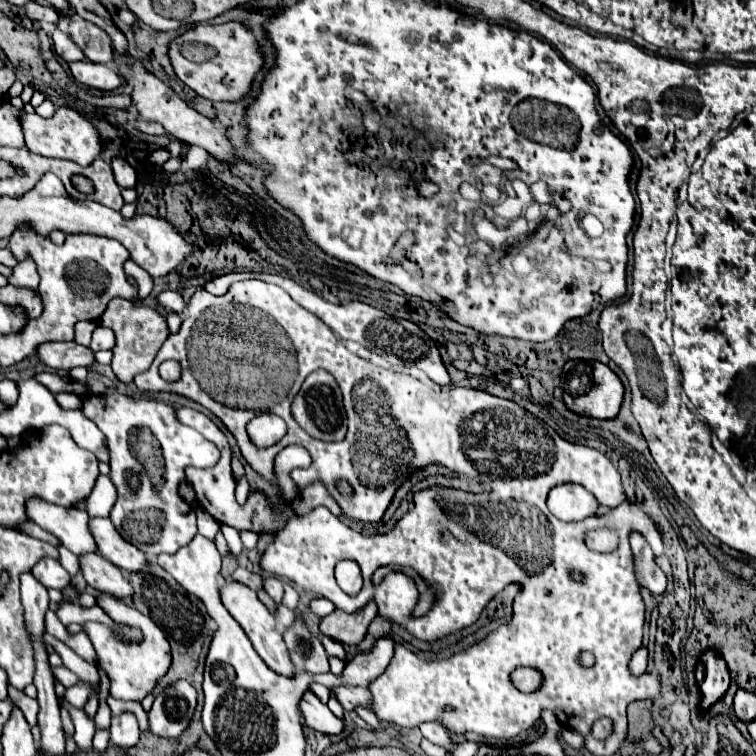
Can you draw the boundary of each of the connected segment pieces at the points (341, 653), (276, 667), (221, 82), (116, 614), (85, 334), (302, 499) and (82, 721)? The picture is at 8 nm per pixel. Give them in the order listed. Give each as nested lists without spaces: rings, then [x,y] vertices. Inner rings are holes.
[[[324,636],[322,639],[322,644],[329,656],[335,656],[342,660],[345,659],[346,653],[342,643],[333,640],[328,636]]]
[[[228,582],[228,584],[222,584],[220,588],[220,594],[222,594],[222,602],[226,606],[226,610],[234,616],[234,620],[242,626],[242,630],[246,632],[246,636],[250,638],[254,650],[258,652],[258,656],[274,670],[274,672],[280,672],[288,678],[294,678],[296,676],[296,668],[288,656],[288,648],[282,640],[282,634],[278,632],[276,628],[276,618],[270,614],[270,610],[258,600],[256,592],[250,590],[248,586],[244,584],[238,584],[238,582]]]
[[[226,22],[226,24],[220,24],[220,26],[202,26],[200,24],[200,26],[194,26],[194,28],[186,30],[184,34],[180,34],[178,38],[174,38],[168,44],[168,58],[170,58],[170,64],[172,64],[174,72],[176,72],[176,76],[188,88],[192,88],[196,94],[200,94],[202,98],[208,98],[212,102],[234,102],[234,100],[240,100],[244,94],[250,92],[250,82],[252,82],[254,74],[262,66],[262,56],[260,56],[256,44],[254,44],[254,38],[238,22]],[[182,42],[204,42],[204,44],[210,44],[216,50],[216,58],[208,60],[204,64],[188,62],[178,52]]]
[[[98,594],[96,596],[96,604],[116,622],[116,624],[128,624],[128,626],[136,626],[142,630],[144,634],[144,642],[142,644],[124,644],[120,640],[116,640],[112,636],[112,630],[108,630],[102,624],[86,624],[84,630],[92,640],[92,646],[96,650],[98,656],[98,668],[106,672],[108,680],[110,680],[110,696],[114,698],[122,698],[122,700],[136,700],[142,702],[146,698],[146,694],[152,694],[158,680],[168,672],[170,668],[170,644],[164,636],[164,632],[152,622],[148,620],[148,616],[140,614],[136,608],[130,608],[128,604],[124,604],[122,600],[114,600],[108,594]]]
[[[78,322],[76,324],[76,342],[82,344],[82,346],[88,346],[90,344],[90,336],[94,332],[94,328],[98,326],[98,322]]]
[[[314,482],[310,486],[298,488],[298,496],[294,498],[292,506],[294,506],[296,514],[306,514],[308,510],[312,510],[316,506],[326,506],[334,516],[340,516],[342,514],[338,502],[330,496],[330,492],[320,482]]]
[[[64,698],[58,699],[58,701],[63,708],[70,712],[70,716],[72,716],[72,720],[74,720],[74,726],[76,726],[74,742],[76,742],[78,750],[80,750],[80,752],[92,750],[92,736],[94,736],[94,732],[96,732],[94,720],[88,718],[88,716],[84,714],[84,710],[72,708]]]

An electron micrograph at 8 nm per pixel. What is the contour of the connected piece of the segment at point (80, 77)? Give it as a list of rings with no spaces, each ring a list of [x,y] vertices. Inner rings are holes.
[[[88,60],[70,64],[70,72],[78,84],[84,84],[92,90],[114,92],[116,88],[122,86],[122,78],[118,76],[118,72],[114,72],[112,68],[106,68],[102,64],[92,64]]]

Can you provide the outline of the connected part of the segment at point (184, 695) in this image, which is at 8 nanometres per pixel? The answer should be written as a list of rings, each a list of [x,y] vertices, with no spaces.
[[[178,680],[156,696],[148,712],[150,730],[162,738],[178,738],[190,724],[196,710],[196,690],[190,682]]]

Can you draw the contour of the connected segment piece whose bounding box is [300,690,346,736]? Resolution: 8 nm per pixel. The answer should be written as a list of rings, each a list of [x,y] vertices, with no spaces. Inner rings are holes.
[[[310,690],[304,692],[302,700],[300,700],[300,710],[304,716],[306,726],[310,726],[316,732],[328,734],[328,736],[336,736],[340,732],[344,732],[344,720],[336,718],[330,708],[326,704],[322,704]]]

